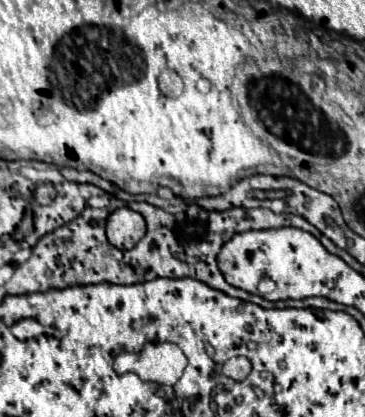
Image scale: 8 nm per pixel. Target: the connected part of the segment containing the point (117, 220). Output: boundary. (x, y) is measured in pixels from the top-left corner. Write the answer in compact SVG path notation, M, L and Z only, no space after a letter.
M130 208L114 210L106 220L106 236L112 246L120 250L134 248L146 234L146 220Z

